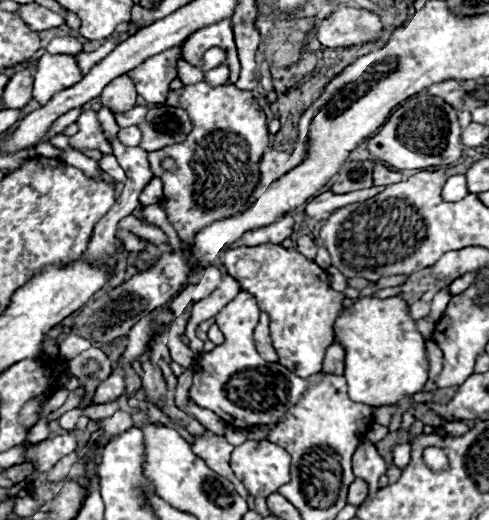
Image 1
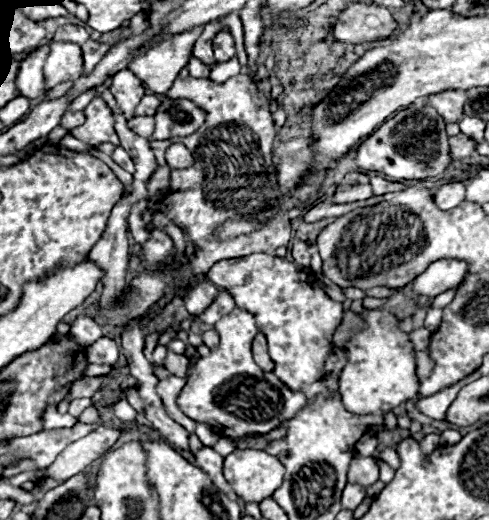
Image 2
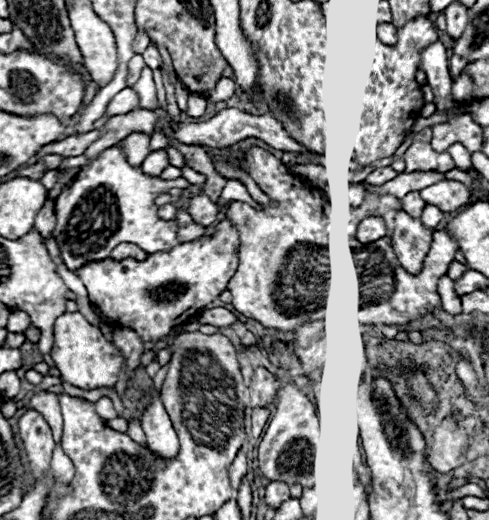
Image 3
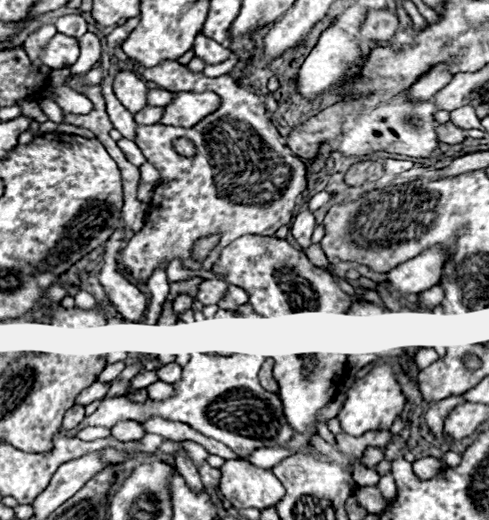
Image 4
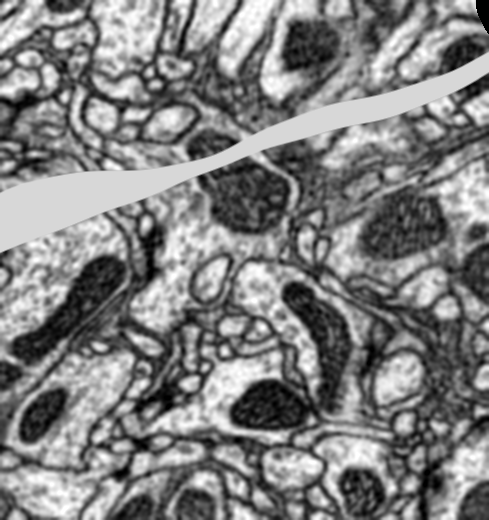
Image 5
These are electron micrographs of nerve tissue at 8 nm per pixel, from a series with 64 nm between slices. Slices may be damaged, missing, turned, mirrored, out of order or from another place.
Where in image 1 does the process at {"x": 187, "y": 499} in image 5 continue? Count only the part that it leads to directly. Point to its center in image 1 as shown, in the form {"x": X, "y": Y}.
{"x": 131, "y": 519}

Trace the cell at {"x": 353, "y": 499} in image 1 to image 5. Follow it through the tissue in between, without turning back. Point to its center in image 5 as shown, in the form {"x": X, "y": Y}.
{"x": 397, "y": 464}

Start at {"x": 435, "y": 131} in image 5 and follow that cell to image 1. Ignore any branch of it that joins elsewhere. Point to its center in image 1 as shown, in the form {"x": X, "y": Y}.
{"x": 476, "y": 135}

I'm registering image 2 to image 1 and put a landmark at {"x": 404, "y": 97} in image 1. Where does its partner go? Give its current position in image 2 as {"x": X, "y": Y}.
{"x": 397, "y": 106}

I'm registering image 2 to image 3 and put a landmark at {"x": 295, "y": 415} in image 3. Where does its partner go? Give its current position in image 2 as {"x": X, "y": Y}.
{"x": 375, "y": 152}

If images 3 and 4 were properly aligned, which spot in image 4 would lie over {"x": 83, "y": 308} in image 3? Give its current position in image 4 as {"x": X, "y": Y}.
{"x": 334, "y": 409}

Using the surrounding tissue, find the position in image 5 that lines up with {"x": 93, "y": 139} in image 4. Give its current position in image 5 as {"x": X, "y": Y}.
{"x": 67, "y": 162}

